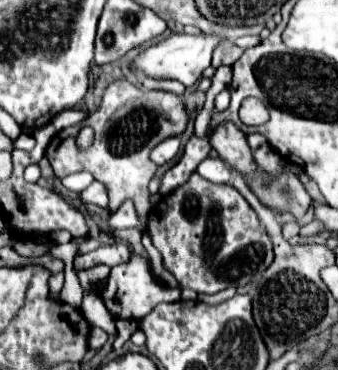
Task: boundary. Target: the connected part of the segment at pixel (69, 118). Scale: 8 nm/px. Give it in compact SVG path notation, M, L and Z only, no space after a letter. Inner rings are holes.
M63 110L61 114L57 114L55 118L53 118L53 126L57 128L57 130L63 130L63 128L69 128L69 126L73 126L73 124L79 124L79 122L83 122L87 118L87 112L81 112L81 110Z

